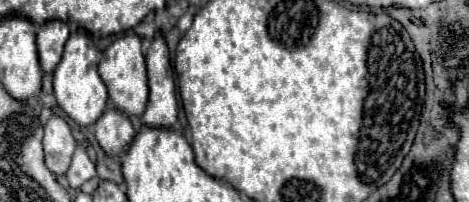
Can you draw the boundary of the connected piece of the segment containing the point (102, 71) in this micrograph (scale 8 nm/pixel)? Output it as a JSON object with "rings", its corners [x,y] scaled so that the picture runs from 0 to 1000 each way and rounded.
{"rings":[[[271,163],[249,183],[224,252],[211,312],[211,371],[228,421],[237,510],[258,550],[271,550],[275,579],[301,569],[313,520],[313,351],[309,351],[309,272],[301,243],[301,193],[288,163]]]}

